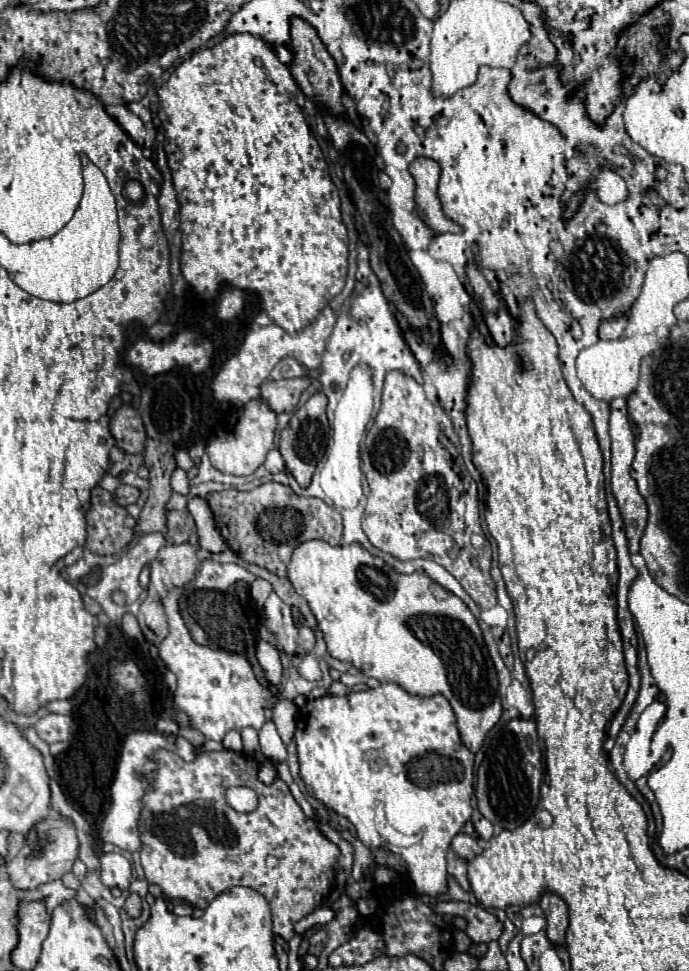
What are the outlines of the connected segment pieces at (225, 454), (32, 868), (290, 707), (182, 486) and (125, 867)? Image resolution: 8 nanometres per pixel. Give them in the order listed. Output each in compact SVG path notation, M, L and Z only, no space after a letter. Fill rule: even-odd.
M262 396L246 402L244 406L240 406L230 414L230 418L216 430L214 438L208 442L206 452L210 456L210 462L224 474L236 476L252 474L260 464L264 464L268 450L274 448L276 420L278 414L266 404Z
M48 816L46 820L40 820L38 824L34 824L34 828L30 828L18 856L6 862L6 872L10 876L10 882L16 888L36 888L48 880L62 878L66 872L72 870L72 864L78 858L78 848L80 842L76 836L74 822L66 816L58 818Z
M280 700L276 704L276 726L278 726L278 734L282 738L282 742L288 746L292 736L294 736L294 728L296 728L296 704L290 700Z
M176 468L174 474L172 474L172 490L174 492L180 492L180 494L186 494L188 492L188 476L180 468Z
M104 854L100 858L100 878L108 888L126 890L130 886L132 868L122 854Z

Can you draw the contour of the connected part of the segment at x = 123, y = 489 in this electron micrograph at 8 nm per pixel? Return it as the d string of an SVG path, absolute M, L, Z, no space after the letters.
M120 484L120 488L116 490L114 498L120 506L128 506L128 504L134 504L140 496L140 490L134 488L134 486L128 486L128 484Z

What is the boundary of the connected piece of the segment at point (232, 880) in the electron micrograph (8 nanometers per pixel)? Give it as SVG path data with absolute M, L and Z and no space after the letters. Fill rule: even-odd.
M162 750L162 752L154 752L154 758L158 760L158 772L156 772L156 780L154 780L154 788L144 796L142 800L142 814L140 814L140 822L138 822L138 828L142 832L142 850L140 850L140 858L142 858L142 868L144 868L144 874L146 874L146 880L150 884L158 884L164 892L164 896L168 898L176 898L176 900L184 900L196 908L206 908L218 894L230 890L232 886L248 886L248 888L254 888L256 892L260 892L268 904L270 904L270 910L272 910L272 920L274 920L274 934L284 938L284 940L290 940L294 936L294 924L308 916L310 912L314 912L316 908L322 906L326 894L336 888L336 860L340 856L340 850L336 844L332 844L324 834L322 830L318 828L318 822L308 818L302 808L298 806L298 802L294 800L294 796L290 794L290 788L286 786L286 782L282 778L274 778L272 784L262 784L258 780L258 762L250 756L246 756L246 752L234 752L234 750L220 750L220 752L210 752L210 754L198 754L194 762L184 762L180 756L176 756L174 752L168 752L168 750ZM230 786L248 786L252 788L256 794L258 794L258 808L254 812L248 812L248 814L240 814L236 812L234 808L228 806L226 802L226 790Z

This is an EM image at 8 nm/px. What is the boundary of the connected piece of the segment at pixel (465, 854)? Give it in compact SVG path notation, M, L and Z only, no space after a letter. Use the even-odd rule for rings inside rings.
M460 832L460 834L454 836L450 848L452 848L460 858L464 858L464 860L472 860L474 856L478 856L478 852L482 852L480 844L478 844L472 836L468 836L468 834L464 834L464 832Z

